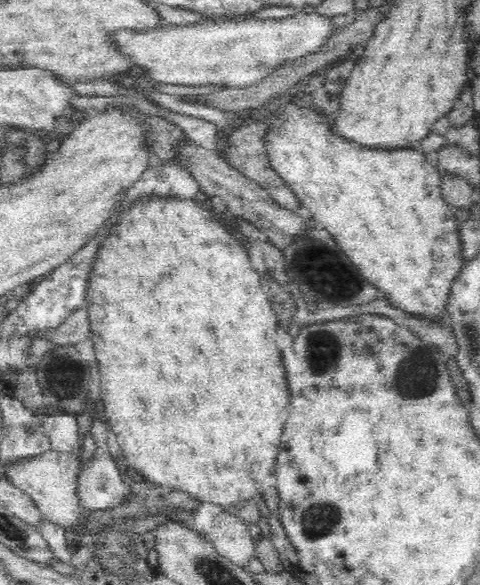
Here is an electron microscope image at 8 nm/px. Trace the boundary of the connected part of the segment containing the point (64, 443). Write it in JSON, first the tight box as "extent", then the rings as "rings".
{"extent":[34,411,79,451],"rings":[[[45,411],[34,414],[43,432],[50,438],[50,448],[59,451],[79,451],[78,422],[74,414],[53,414]]]}

